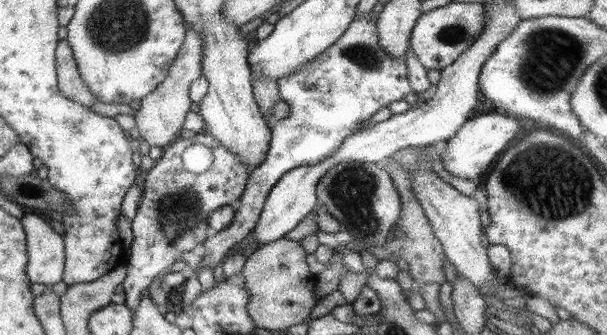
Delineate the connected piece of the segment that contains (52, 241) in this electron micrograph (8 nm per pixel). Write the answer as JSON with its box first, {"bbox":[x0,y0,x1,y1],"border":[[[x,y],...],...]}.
{"bbox":[19,213,65,288],"border":[[[23,213],[19,221],[26,239],[27,279],[31,284],[41,283],[47,288],[59,283],[65,265],[62,237],[36,214]]]}

